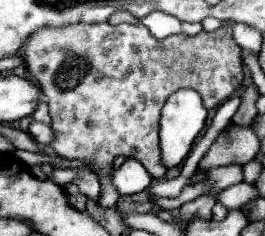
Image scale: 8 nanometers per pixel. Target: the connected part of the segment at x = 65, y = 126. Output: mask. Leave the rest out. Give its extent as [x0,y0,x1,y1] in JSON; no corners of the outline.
[20,22,244,208]

